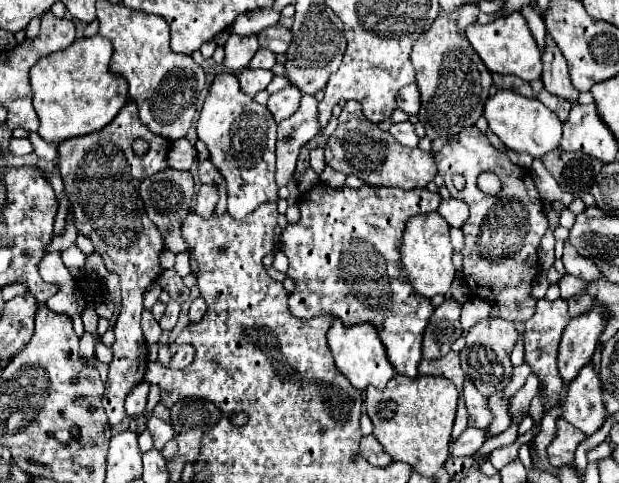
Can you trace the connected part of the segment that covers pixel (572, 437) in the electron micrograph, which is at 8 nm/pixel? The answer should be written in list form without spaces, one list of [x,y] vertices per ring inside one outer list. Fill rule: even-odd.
[[[559,418],[557,420],[557,434],[551,440],[551,444],[547,446],[547,456],[551,460],[553,466],[563,466],[563,464],[571,464],[577,444],[583,442],[587,436],[575,428],[573,424],[569,424],[567,420]]]

